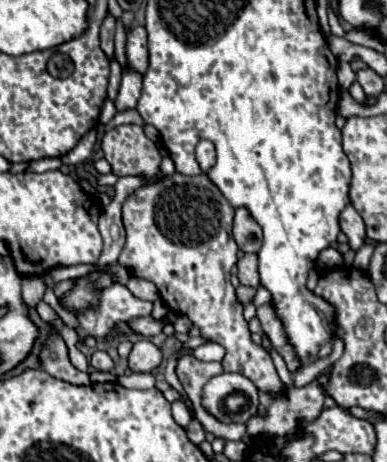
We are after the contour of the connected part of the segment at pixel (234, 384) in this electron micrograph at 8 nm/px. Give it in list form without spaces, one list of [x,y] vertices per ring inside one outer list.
[[[221,374],[203,388],[203,406],[221,422],[247,422],[257,414],[259,390],[243,374]]]

